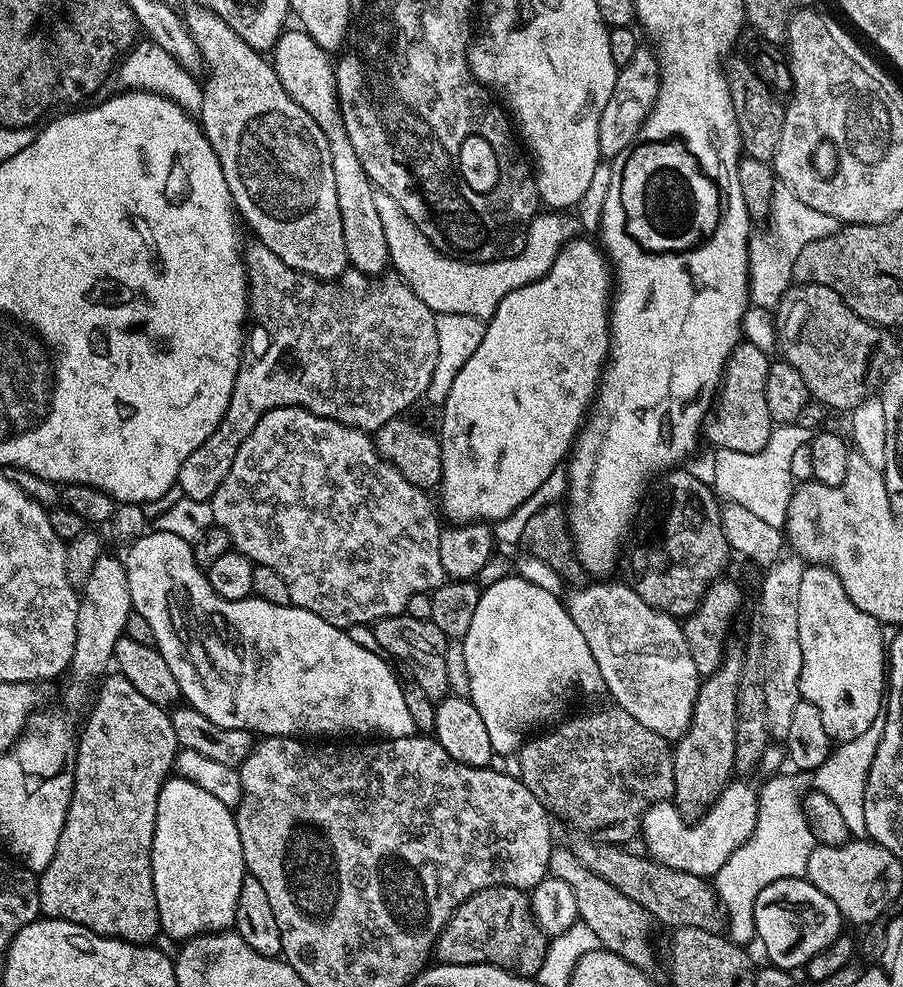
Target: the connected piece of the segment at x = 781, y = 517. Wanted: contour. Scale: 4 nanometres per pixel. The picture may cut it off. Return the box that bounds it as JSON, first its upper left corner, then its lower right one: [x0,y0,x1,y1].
[710,422,813,529]

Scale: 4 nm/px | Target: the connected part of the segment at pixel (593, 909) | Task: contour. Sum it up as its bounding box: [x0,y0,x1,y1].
[548,847,656,970]

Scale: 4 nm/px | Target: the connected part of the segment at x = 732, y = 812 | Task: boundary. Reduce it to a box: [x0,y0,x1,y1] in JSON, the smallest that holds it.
[639,779,758,877]

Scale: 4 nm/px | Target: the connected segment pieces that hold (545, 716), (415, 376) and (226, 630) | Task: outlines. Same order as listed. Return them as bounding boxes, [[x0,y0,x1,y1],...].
[[462,574,605,757],[178,239,438,501],[122,530,418,740]]

